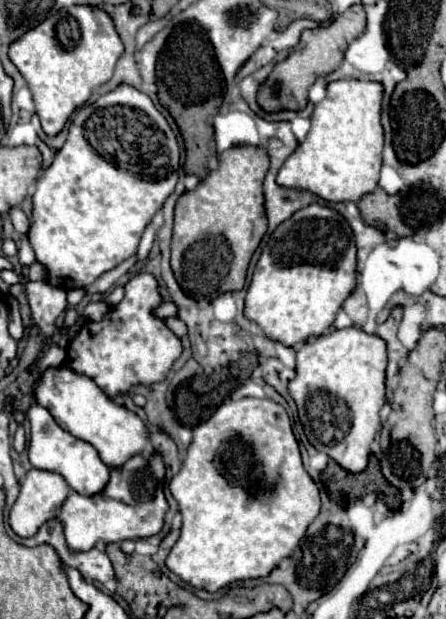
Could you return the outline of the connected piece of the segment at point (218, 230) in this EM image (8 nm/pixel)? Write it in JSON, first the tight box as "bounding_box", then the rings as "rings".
{"bounding_box":[171,147,269,301],"rings":[[[233,147],[219,155],[217,171],[199,183],[191,193],[183,193],[175,205],[173,241],[171,241],[171,269],[183,293],[195,301],[213,301],[227,291],[239,291],[245,285],[249,261],[259,247],[265,231],[267,217],[263,211],[263,179],[269,169],[269,155],[259,147]]]}

